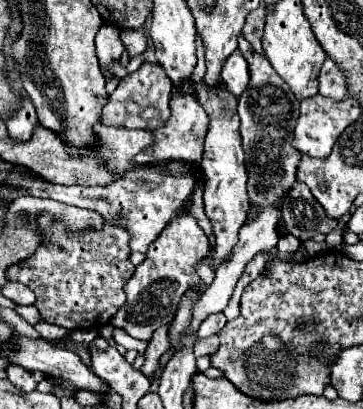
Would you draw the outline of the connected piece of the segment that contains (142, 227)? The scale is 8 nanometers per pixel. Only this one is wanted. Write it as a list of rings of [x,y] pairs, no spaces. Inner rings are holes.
[[[149,166],[149,168],[139,168],[133,174],[127,174],[125,180],[119,180],[111,186],[85,188],[85,186],[61,186],[61,184],[43,184],[43,182],[27,180],[27,182],[21,182],[21,188],[23,188],[21,194],[51,198],[65,204],[73,204],[73,206],[89,206],[91,210],[97,210],[107,220],[113,220],[115,212],[123,212],[131,250],[145,254],[153,238],[161,234],[161,230],[171,220],[171,216],[175,216],[177,210],[181,210],[187,198],[191,196],[195,188],[195,178],[193,176],[171,178],[157,166]]]

